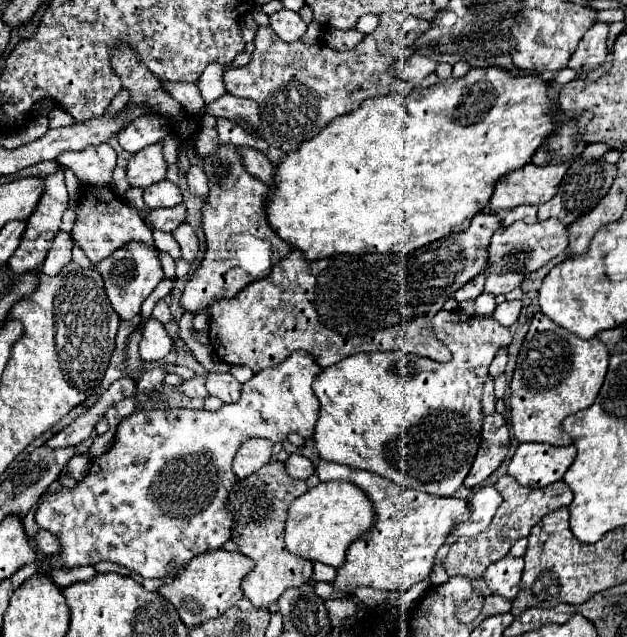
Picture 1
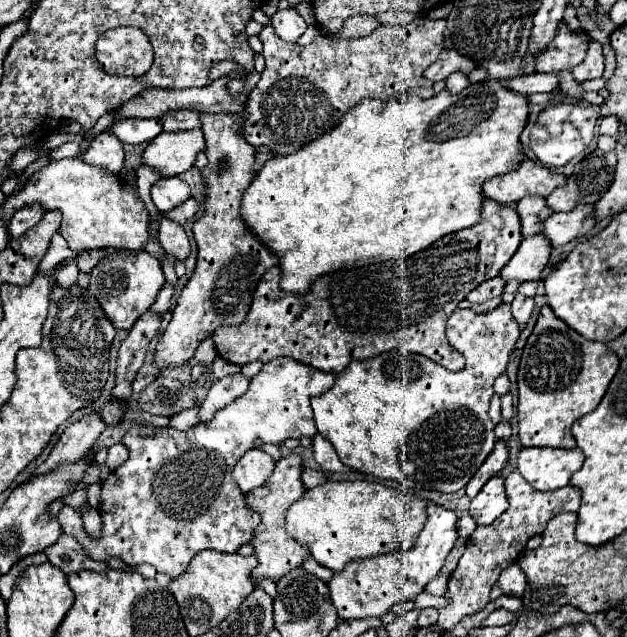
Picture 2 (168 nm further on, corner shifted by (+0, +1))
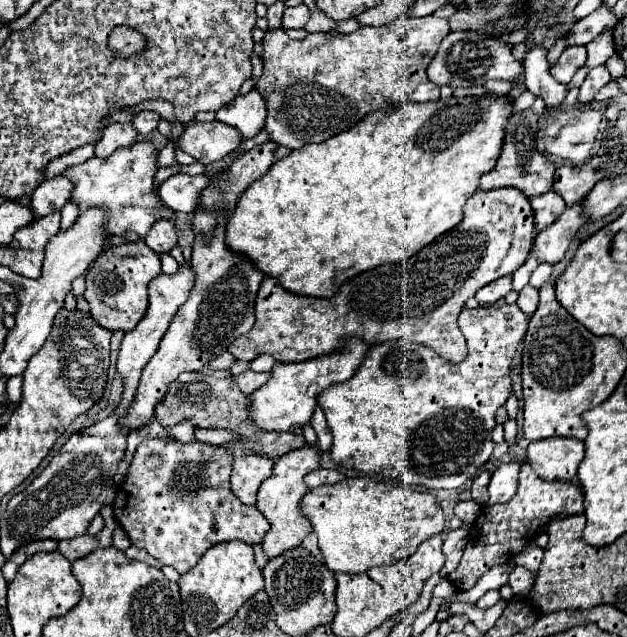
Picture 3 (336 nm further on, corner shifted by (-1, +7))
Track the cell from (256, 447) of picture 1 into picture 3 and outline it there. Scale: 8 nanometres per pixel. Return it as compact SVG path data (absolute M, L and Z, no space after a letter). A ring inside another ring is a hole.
M257 454L239 456L233 460L231 472L231 492L247 506L253 506L257 500L259 484L271 476L273 460L267 460Z

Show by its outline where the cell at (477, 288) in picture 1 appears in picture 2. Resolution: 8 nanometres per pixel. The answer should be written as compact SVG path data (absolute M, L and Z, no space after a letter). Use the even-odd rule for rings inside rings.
M496 276L496 278L490 278L490 280L482 282L478 288L474 288L474 290L466 296L466 300L470 300L472 304L476 304L476 302L484 302L484 300L496 298L496 296L500 296L500 294L502 294L504 284L506 284L506 282L504 282L504 280L500 280L498 276Z

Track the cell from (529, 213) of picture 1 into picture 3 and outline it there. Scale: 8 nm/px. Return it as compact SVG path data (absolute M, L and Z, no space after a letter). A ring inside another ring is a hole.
M549 190L547 194L541 194L539 198L531 198L531 206L535 212L535 230L541 232L547 226L551 226L559 214L563 214L565 200L559 198L559 194L555 190Z

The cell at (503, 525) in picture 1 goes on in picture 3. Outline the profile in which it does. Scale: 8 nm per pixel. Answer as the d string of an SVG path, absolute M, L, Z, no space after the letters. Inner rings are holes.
M523 464L517 494L505 504L493 504L483 510L485 514L481 514L475 532L469 536L469 542L463 550L463 558L457 570L449 574L449 580L457 590L471 590L489 568L509 562L553 516L583 514L583 492L575 482L561 482L561 480L545 482L533 472L529 464Z

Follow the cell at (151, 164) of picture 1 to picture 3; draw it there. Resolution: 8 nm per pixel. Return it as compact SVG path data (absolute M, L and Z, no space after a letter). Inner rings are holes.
M193 122L183 130L177 146L183 152L191 154L195 160L203 164L213 164L231 154L241 144L241 140L243 136L239 134L239 130L223 122Z

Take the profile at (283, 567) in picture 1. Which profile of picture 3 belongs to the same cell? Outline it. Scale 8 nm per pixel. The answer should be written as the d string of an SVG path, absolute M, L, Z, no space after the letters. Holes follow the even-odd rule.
M303 446L299 450L291 450L279 460L275 460L273 474L261 482L259 494L257 494L257 510L267 518L271 524L271 530L267 532L267 538L263 540L263 550L269 558L283 554L285 550L291 550L303 542L303 538L313 530L311 522L301 512L301 500L307 494L307 486L303 482L305 474L319 468L319 448L317 446Z

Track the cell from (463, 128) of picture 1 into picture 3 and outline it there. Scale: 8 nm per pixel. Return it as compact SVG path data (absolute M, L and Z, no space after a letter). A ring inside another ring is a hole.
M451 98L449 102L429 102L429 104L403 104L389 110L377 110L375 114L367 116L363 122L353 126L351 130L345 130L343 134L337 134L335 138L329 138L321 144L307 144L299 150L293 150L287 158L281 158L271 164L271 170L257 178L239 198L233 214L227 220L225 226L225 242L233 252L245 254L251 258L253 266L265 276L271 276L279 280L279 284L299 296L313 296L313 298L331 298L335 296L335 290L339 290L347 280L357 276L359 272L367 272L371 268L383 266L383 264L395 264L411 258L421 248L431 244L437 236L443 232L455 228L463 220L463 206L465 202L477 192L477 182L481 174L491 170L495 166L495 158L499 156L499 146L503 144L503 126L507 124L507 118L511 116L511 102L509 98Z

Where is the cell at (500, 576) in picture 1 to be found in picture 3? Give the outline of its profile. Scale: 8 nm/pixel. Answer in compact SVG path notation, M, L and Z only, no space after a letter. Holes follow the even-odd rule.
M517 566L509 576L509 586L513 588L513 594L517 596L529 596L533 582L535 582L535 574L521 566Z

